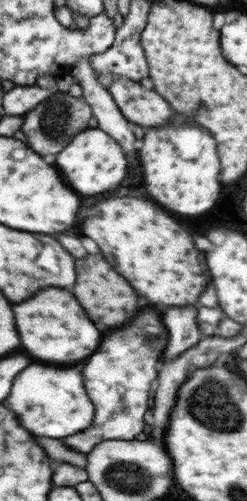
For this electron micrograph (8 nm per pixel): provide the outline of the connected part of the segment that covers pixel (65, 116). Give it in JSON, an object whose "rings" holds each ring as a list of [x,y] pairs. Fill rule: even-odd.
{"rings":[[[54,92],[42,100],[38,106],[34,106],[30,112],[24,114],[26,122],[22,122],[22,132],[26,136],[26,144],[32,150],[38,150],[38,154],[58,154],[74,134],[82,132],[90,120],[90,107],[86,102],[81,102],[80,97],[76,98],[67,92]],[[50,130],[50,134],[48,134]]]}

